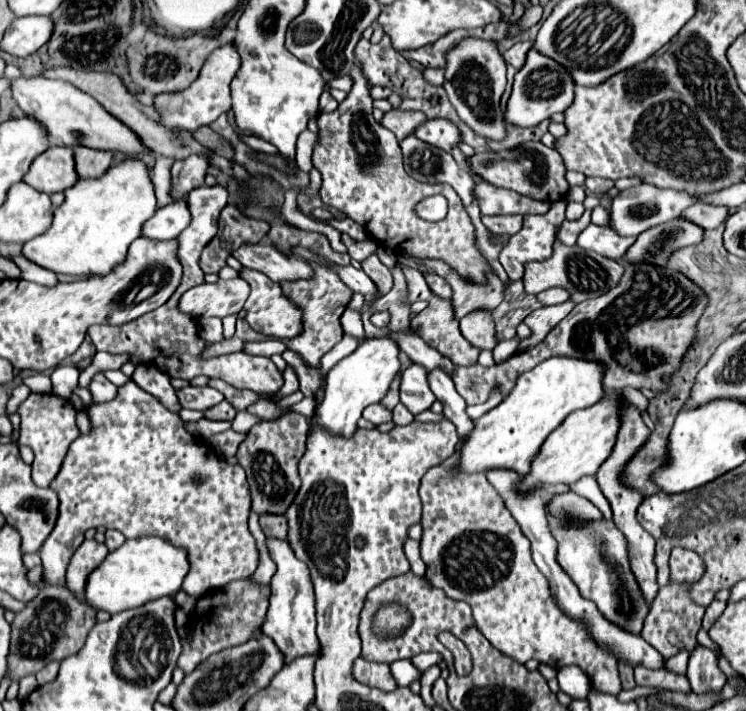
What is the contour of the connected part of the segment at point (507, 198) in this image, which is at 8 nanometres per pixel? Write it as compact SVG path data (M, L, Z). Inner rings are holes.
M477 182L475 198L479 198L479 206L483 216L507 216L507 214L545 214L549 212L549 202L539 202L517 192L491 186L487 182Z

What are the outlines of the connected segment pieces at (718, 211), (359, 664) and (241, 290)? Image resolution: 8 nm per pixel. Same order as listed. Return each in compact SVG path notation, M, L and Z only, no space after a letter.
M695 204L681 214L681 218L695 222L703 230L717 228L721 222L725 222L727 216L729 216L729 210L725 206L709 206L709 204Z
M357 658L355 666L353 666L353 678L357 682L363 682L365 686L371 688L379 688L379 690L395 690L397 682L391 676L391 670L387 664L377 664L377 662L367 662L363 658Z
M243 278L219 280L217 284L199 284L187 290L179 300L179 310L191 318L225 318L239 314L249 296L249 286Z

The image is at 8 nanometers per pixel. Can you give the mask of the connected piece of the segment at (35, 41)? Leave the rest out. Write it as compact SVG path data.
M23 16L7 28L1 48L13 56L29 56L51 38L51 16Z

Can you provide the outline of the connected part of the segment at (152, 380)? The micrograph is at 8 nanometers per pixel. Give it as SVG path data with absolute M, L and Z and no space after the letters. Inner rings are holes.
M139 366L135 368L131 380L143 388L145 392L149 392L151 396L155 396L167 410L171 412L179 412L179 400L175 396L175 390L171 386L171 378L167 374L163 374L161 370L155 370L155 366Z

